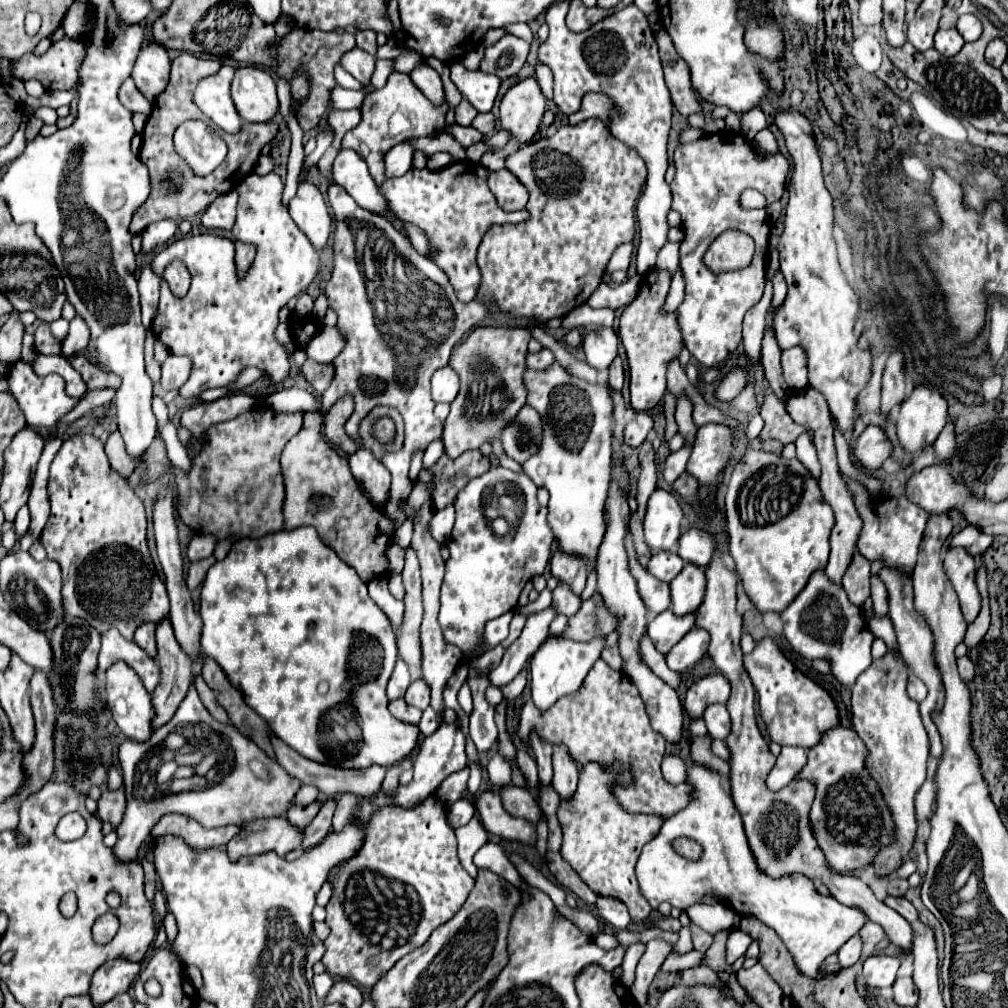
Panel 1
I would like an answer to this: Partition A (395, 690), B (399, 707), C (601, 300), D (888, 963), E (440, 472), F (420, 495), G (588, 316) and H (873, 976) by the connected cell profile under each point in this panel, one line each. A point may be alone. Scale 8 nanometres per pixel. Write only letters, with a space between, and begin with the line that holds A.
A
B
C
D H
E
F
G

